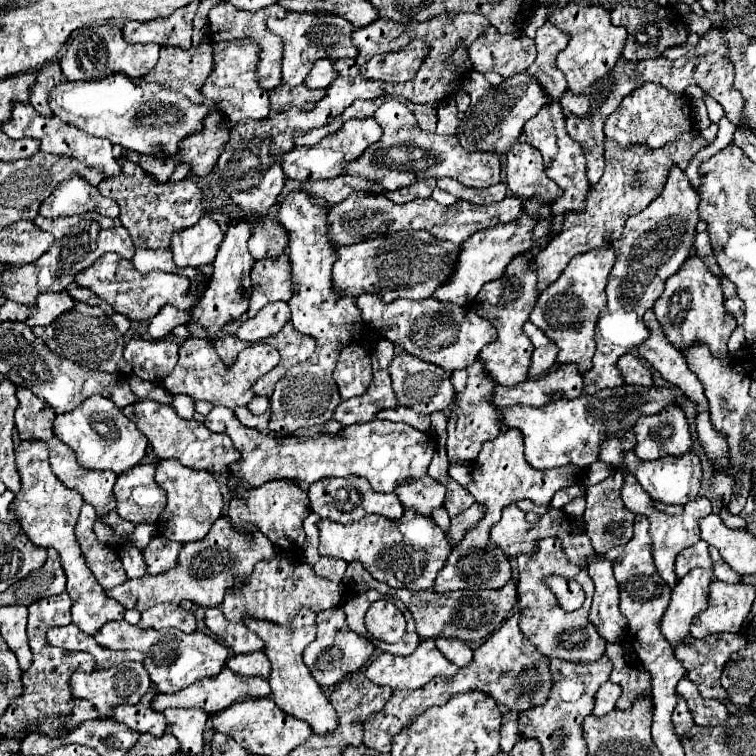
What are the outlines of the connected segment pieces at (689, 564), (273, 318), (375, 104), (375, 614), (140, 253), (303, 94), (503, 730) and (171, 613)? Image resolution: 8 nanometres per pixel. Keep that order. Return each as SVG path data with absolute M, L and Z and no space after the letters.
M698 541L692 547L686 547L678 557L676 557L676 577L684 577L690 569L694 567L702 567L708 569L712 567L710 561L710 553L708 553L708 543L706 541Z
M270 303L266 309L258 311L254 319L246 319L238 331L236 337L242 341L262 341L268 337L274 337L286 323L290 321L290 307L288 303Z
M378 97L378 99L370 99L370 101L354 101L354 105L350 105L350 109L346 109L342 113L342 119L354 119L354 117L372 117L374 111L386 101L386 97Z
M376 601L366 613L366 627L374 639L394 643L406 631L404 615L390 601Z
M136 249L136 255L134 255L132 261L134 261L134 267L136 267L140 273L148 273L148 271L159 269L165 273L184 275L184 277L188 277L190 281L196 281L198 277L202 277L198 269L177 267L174 264L170 249Z
M278 85L270 91L270 109L272 113L282 113L292 107L298 109L310 109L310 103L318 103L326 95L326 89L308 89L306 85Z
M508 709L502 713L500 725L500 749L512 749L514 741L518 741L518 713Z
M162 603L152 609L146 609L142 613L138 627L140 629L174 627L184 633L194 633L196 631L196 617L194 617L194 613L182 609L178 603Z

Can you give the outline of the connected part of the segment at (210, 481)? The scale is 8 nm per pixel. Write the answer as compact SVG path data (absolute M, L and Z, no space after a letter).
M158 461L154 479L168 495L168 505L158 523L160 533L166 535L170 541L178 541L178 543L204 539L212 523L222 515L222 505L224 505L216 477L206 471L186 469L178 465L178 461Z

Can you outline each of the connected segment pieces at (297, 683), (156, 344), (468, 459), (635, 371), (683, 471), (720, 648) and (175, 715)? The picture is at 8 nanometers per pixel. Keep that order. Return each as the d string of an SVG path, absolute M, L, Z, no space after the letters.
M310 609L310 617L296 615L296 619L288 625L276 625L276 623L256 619L256 617L244 617L242 621L250 631L254 631L264 641L264 653L268 655L268 659L272 663L272 675L268 679L272 685L272 699L278 703L278 707L284 713L290 713L290 717L306 721L312 727L312 733L326 735L326 733L334 733L334 729L338 727L338 715L336 715L330 699L326 697L322 687L314 681L312 673L308 671L308 667L302 661L302 651L316 637L314 617L316 617L316 613Z
M132 339L124 349L124 357L132 363L136 377L162 383L178 363L178 343L174 339Z
M478 361L470 369L454 371L452 385L456 389L456 401L448 417L448 441L446 441L448 461L450 463L474 463L482 449L482 443L496 439L500 435L498 407L490 403L490 397L496 385L484 375L484 369Z
M626 353L618 361L618 369L622 369L622 375L624 375L626 383L630 383L630 385L642 385L642 387L652 387L654 385L650 367L634 353Z
M630 451L630 453L626 453L624 463L626 463L628 471L636 475L642 489L654 501L660 501L666 505L686 505L688 501L698 497L698 489L700 489L700 481L702 481L702 467L700 467L700 459L692 451L684 453L680 457L668 455L658 461L642 461L634 451Z
M718 633L718 635L710 635L710 637L702 637L702 639L694 639L688 637L686 643L674 643L674 655L676 659L684 665L688 679L698 687L698 691L702 693L702 697L706 699L726 699L726 691L720 685L720 673L724 669L724 663L728 661L730 653L744 649L748 641L742 641L742 637L738 637L738 633Z
M164 709L166 715L166 733L174 735L184 755L200 755L204 741L204 725L208 721L208 715L204 709Z

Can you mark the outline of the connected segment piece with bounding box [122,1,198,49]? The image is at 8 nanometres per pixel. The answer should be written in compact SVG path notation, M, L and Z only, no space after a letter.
M198 1L186 5L186 9L176 9L170 17L160 17L158 21L126 21L122 35L126 43L158 43L174 45L180 49L190 49L192 45L192 17L196 15Z

